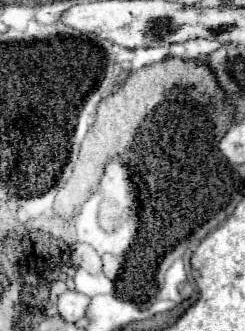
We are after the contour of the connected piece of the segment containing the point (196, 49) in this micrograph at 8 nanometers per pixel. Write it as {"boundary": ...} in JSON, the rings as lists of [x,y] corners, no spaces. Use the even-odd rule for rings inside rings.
{"boundary":[[[194,39],[194,41],[182,43],[182,45],[170,45],[166,57],[184,59],[184,61],[200,61],[200,59],[208,57],[210,53],[214,53],[218,47],[222,47],[222,43],[208,41],[208,39]]]}

